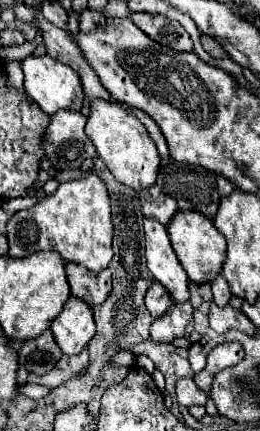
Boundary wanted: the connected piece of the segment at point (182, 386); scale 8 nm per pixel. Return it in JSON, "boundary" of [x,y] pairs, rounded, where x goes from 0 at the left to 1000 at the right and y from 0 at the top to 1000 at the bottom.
{"boundary":[[[704,877],[704,882],[681,886],[681,933],[696,942],[712,942],[712,947],[727,947],[742,937],[788,942],[796,910],[781,910],[773,900],[758,900],[735,877]]]}

